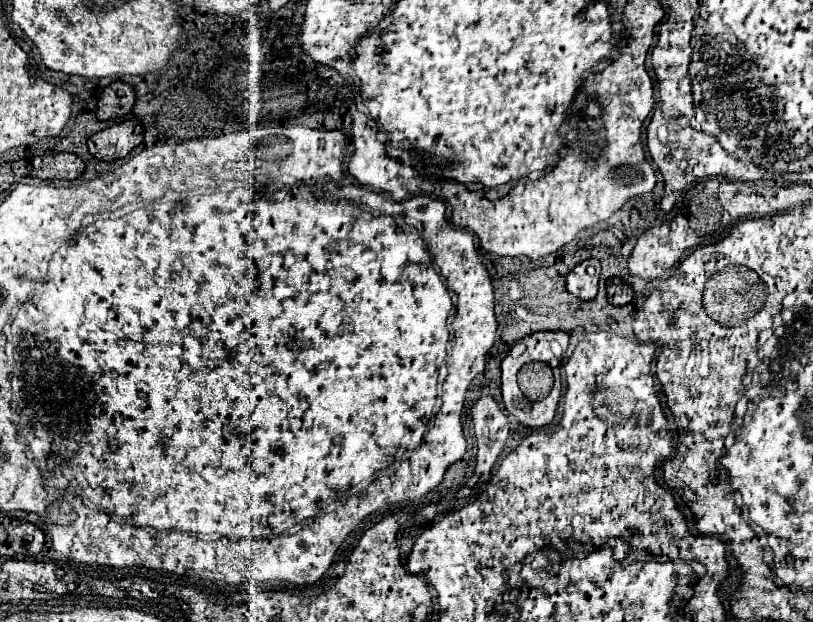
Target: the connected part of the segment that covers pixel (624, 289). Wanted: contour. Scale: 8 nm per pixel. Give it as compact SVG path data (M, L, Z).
M621 278L607 280L607 298L613 306L625 306L633 300L633 288L625 284Z

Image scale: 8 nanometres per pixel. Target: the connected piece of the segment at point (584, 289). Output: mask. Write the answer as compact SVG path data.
M585 260L569 272L567 290L581 300L593 300L597 294L597 282L599 282L599 276L593 266L593 260Z

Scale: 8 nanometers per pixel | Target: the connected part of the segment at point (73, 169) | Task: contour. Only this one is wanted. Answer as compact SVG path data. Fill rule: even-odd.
M61 152L53 156L37 156L31 160L31 176L41 180L75 180L83 174L85 162L77 154Z

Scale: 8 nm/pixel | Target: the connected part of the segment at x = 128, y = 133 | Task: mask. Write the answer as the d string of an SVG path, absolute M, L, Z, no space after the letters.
M123 120L121 124L115 124L111 128L105 128L97 134L93 134L87 142L89 152L97 160L117 160L125 158L135 146L143 142L143 130L139 122L133 120Z

